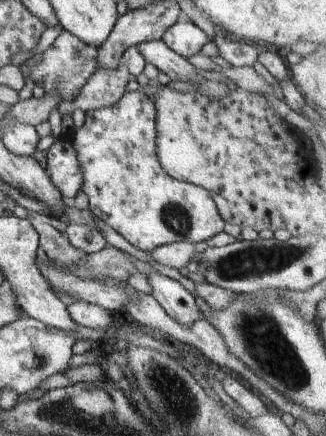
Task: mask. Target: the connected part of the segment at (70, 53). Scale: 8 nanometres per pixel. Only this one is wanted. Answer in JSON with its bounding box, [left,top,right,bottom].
[21,31,98,100]

